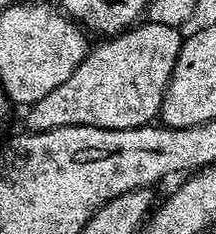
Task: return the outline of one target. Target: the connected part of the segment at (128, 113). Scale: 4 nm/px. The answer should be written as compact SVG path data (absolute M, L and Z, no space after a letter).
M146 20L99 41L102 43L87 53L60 88L52 88L48 96L27 109L30 110L26 114L27 127L55 130L65 126L95 126L127 130L153 123L166 100L166 89L184 41L182 33L179 27Z

